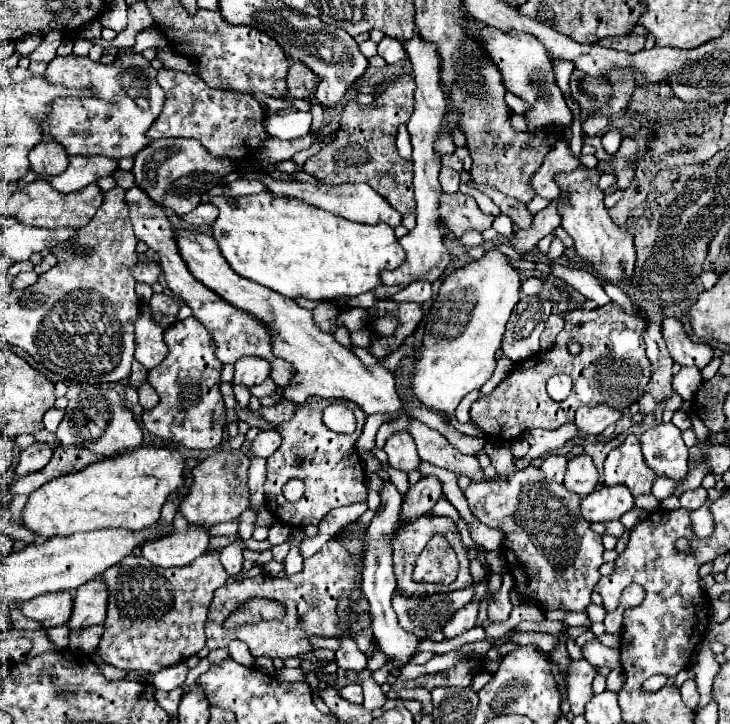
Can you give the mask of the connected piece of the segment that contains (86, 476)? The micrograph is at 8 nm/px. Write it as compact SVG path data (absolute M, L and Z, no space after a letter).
M140 446L118 458L94 462L82 472L72 472L40 486L30 494L28 504L22 510L22 520L26 528L36 532L44 540L52 536L70 536L74 532L90 532L98 528L142 530L160 520L160 512L168 496L184 486L184 470L186 470L186 462L180 452L168 448L156 448L156 446Z

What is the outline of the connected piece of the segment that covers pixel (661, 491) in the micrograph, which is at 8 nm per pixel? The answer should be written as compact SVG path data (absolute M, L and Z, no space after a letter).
M664 476L662 478L656 478L654 480L654 486L652 486L652 494L656 496L656 500L664 500L664 498L668 498L668 496L672 496L672 492L674 492L674 488L678 486L680 482L674 482L674 480L666 480Z

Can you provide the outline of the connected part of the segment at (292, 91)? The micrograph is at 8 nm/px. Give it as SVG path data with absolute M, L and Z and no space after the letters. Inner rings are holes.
M294 62L288 70L286 84L288 84L288 94L290 96L308 98L316 90L316 86L320 84L320 78L314 72L310 72L310 68L306 68L306 64Z

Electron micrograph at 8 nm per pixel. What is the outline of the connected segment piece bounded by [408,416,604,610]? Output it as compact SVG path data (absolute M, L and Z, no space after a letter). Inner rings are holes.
M410 416L408 432L412 434L416 446L418 446L418 456L424 462L430 462L434 466L446 468L454 472L456 476L468 476L470 486L464 490L464 496L468 500L472 516L476 516L478 522L502 530L504 532L504 548L502 556L508 564L508 570L516 582L516 590L524 596L526 602L538 606L540 610L584 610L590 604L590 594L594 592L594 586L600 580L598 568L604 564L602 560L602 536L592 532L590 522L582 518L580 514L580 498L566 490L564 484L558 484L554 480L546 480L542 476L542 470L538 464L530 464L528 468L514 472L510 476L494 476L486 478L482 466L474 456L464 456L460 454L450 442L436 430L428 428L420 420Z

